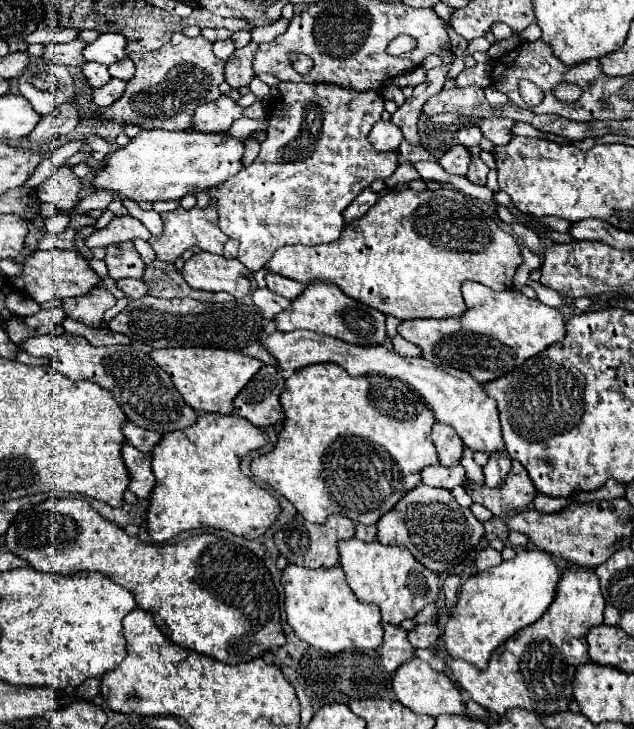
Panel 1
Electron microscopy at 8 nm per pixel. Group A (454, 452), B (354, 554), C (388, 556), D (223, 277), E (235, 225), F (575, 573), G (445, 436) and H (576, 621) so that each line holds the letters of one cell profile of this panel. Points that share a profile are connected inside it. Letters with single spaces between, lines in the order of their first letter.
A G
B C
D
E
F H

